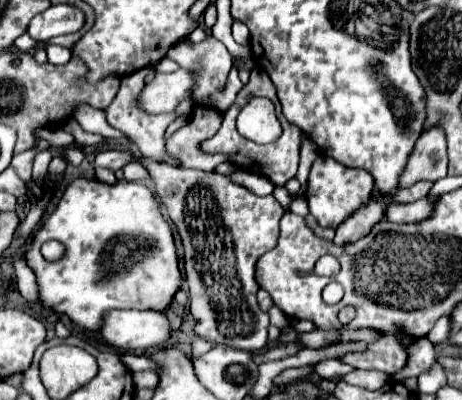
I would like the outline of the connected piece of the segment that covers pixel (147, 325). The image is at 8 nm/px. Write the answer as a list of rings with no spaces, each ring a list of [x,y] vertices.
[[[107,311],[99,335],[105,343],[119,349],[159,347],[169,337],[169,321],[159,311]]]

